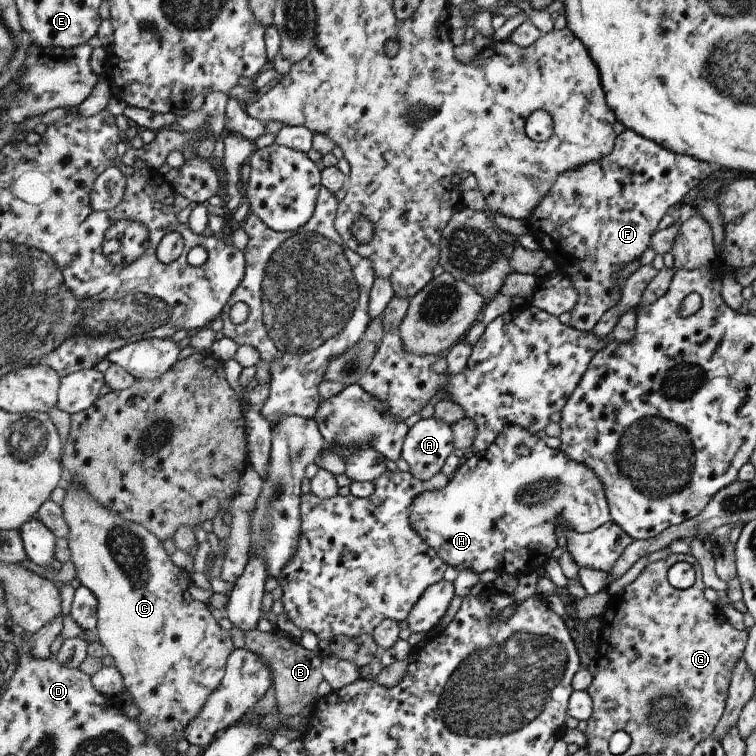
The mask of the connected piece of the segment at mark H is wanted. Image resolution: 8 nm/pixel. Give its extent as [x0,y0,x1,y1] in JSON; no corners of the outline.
[410,425,612,576]

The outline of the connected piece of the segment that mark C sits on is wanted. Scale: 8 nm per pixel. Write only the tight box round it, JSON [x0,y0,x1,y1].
[63,482,235,748]

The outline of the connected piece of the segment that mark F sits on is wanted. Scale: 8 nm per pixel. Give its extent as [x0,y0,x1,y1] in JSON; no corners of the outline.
[526,128,711,333]

